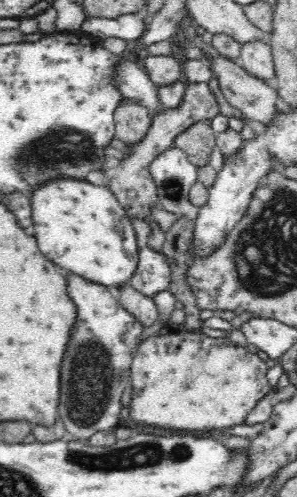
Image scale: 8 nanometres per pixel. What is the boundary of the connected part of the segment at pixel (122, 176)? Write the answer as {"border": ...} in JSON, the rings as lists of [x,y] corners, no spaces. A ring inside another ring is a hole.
{"border":[[[186,83],[186,89],[183,95],[183,100],[181,104],[175,108],[164,108],[161,112],[153,114],[152,123],[148,126],[145,134],[138,140],[135,141],[132,145],[129,145],[129,150],[125,154],[123,160],[119,160],[119,164],[115,168],[109,168],[104,170],[103,176],[107,178],[107,186],[109,186],[109,191],[111,191],[116,199],[119,201],[119,204],[126,210],[126,213],[131,218],[131,220],[136,217],[137,219],[144,219],[146,216],[151,215],[155,205],[159,205],[158,199],[158,187],[156,186],[155,180],[152,178],[151,172],[149,170],[150,164],[155,160],[155,157],[167,147],[173,145],[174,138],[181,134],[188,126],[200,122],[203,119],[215,118],[219,114],[219,109],[217,109],[217,101],[215,97],[211,94],[209,86],[207,83]]]}

